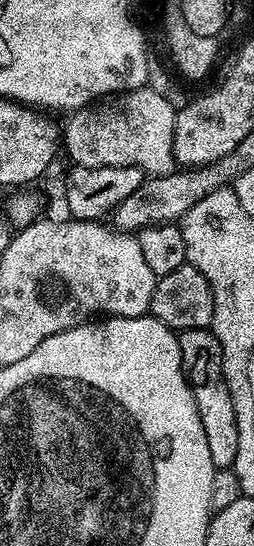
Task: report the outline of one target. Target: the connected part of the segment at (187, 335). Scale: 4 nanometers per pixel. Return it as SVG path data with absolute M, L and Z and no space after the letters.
M185 328L179 333L178 339L184 377L188 379L194 402L198 406L198 418L202 422L202 434L206 434L210 462L214 462L218 470L232 468L238 458L238 418L224 377L222 346L216 335L206 328Z

